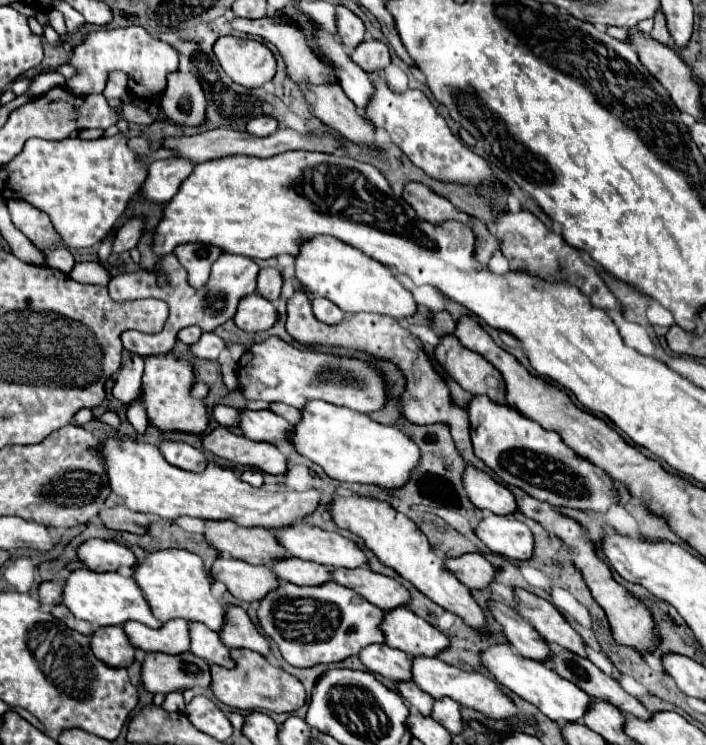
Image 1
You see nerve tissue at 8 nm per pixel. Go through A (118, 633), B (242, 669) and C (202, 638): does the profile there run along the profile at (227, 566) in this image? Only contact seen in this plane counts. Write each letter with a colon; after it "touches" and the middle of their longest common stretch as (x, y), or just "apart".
A: apart
B: apart
C: apart

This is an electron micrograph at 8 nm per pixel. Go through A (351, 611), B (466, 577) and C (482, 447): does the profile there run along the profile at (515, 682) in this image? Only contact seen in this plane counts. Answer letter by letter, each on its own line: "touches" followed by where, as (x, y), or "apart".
A: apart
B: apart
C: apart

